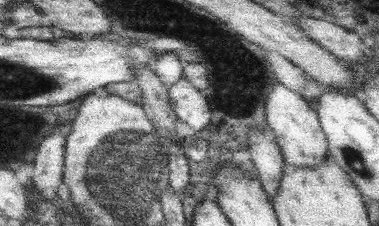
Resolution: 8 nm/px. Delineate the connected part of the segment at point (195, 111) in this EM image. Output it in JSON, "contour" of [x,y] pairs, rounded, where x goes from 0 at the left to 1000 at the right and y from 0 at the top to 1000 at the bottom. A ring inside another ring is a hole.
{"contour":[[[475,345],[443,389],[443,442],[459,513],[501,558],[512,584],[538,566],[554,531],[554,478],[528,398],[517,398],[491,345]]]}

